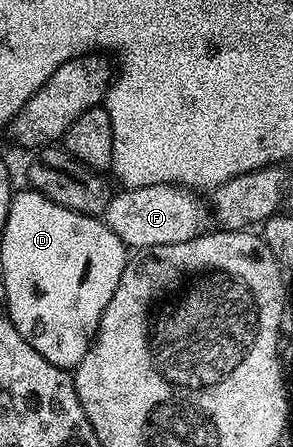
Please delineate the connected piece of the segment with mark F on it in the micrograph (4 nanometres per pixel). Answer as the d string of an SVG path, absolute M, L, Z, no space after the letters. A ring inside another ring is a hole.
M172 183L121 189L111 197L103 222L129 249L191 241L197 235L204 235L211 223L210 208L197 195L200 194L196 190Z

